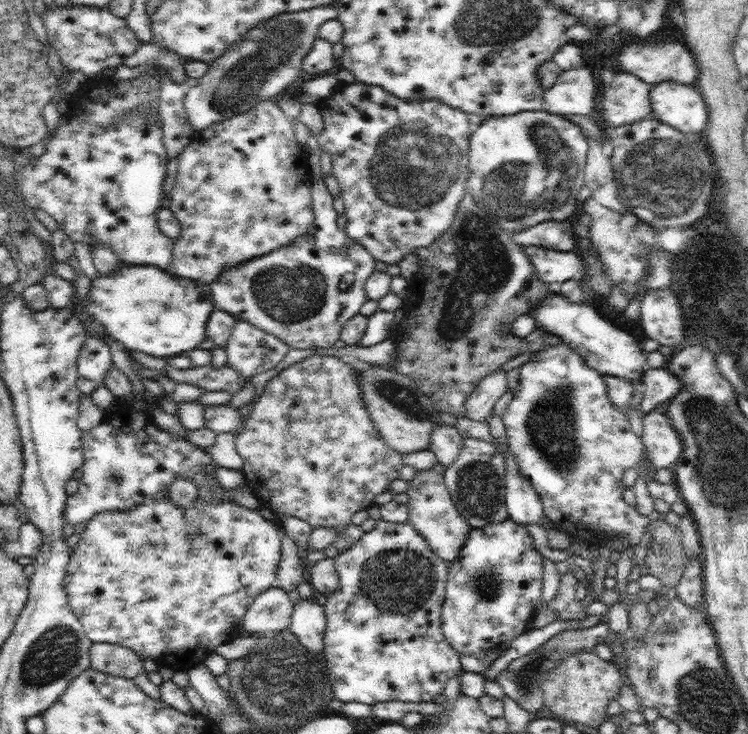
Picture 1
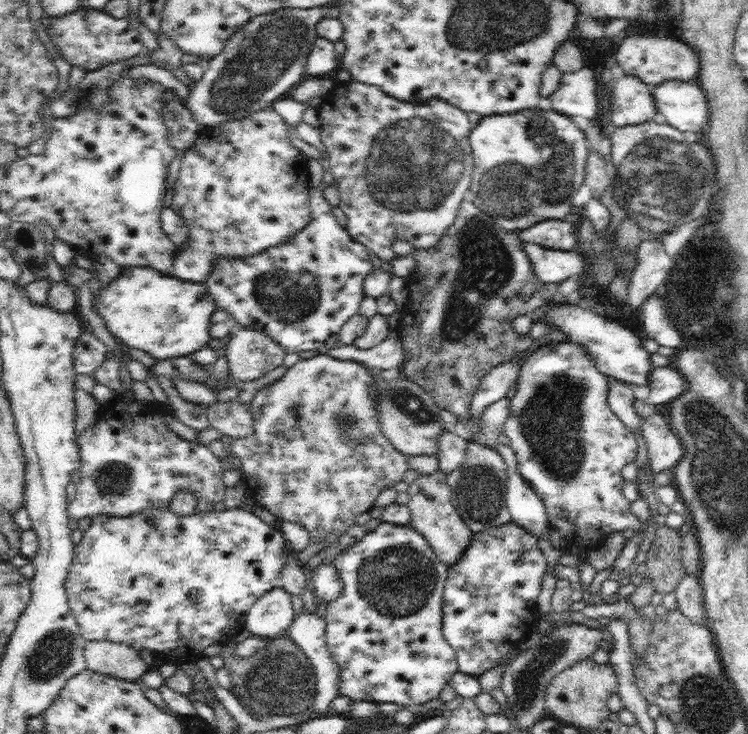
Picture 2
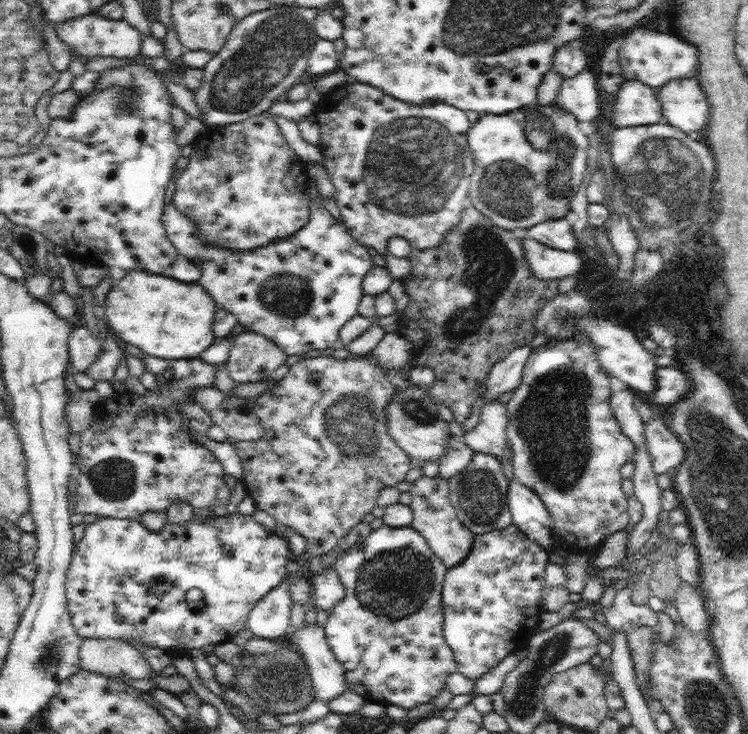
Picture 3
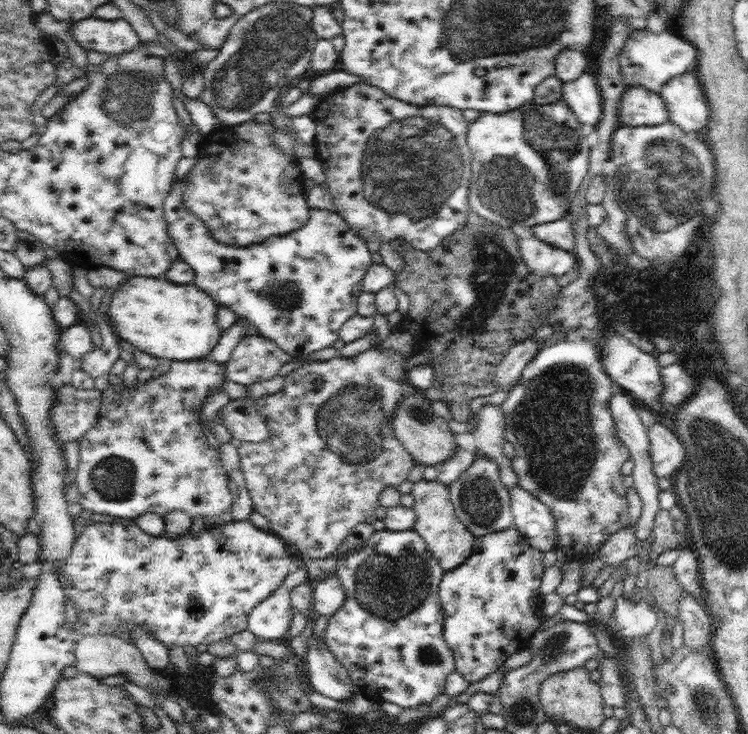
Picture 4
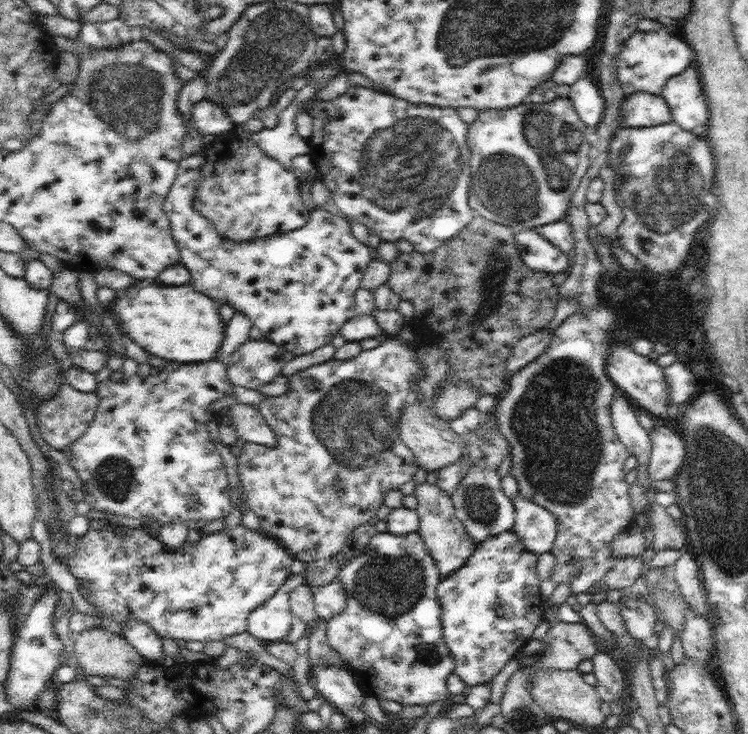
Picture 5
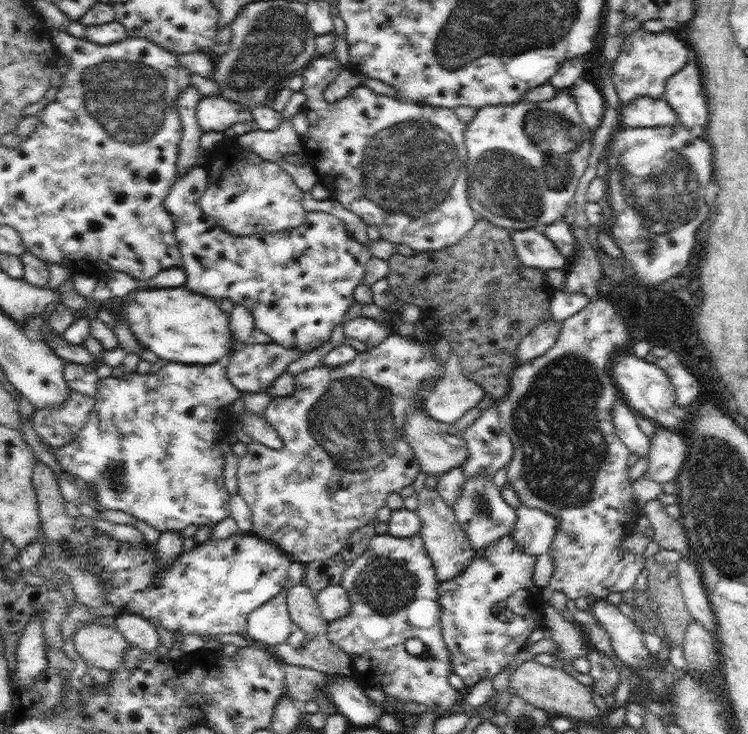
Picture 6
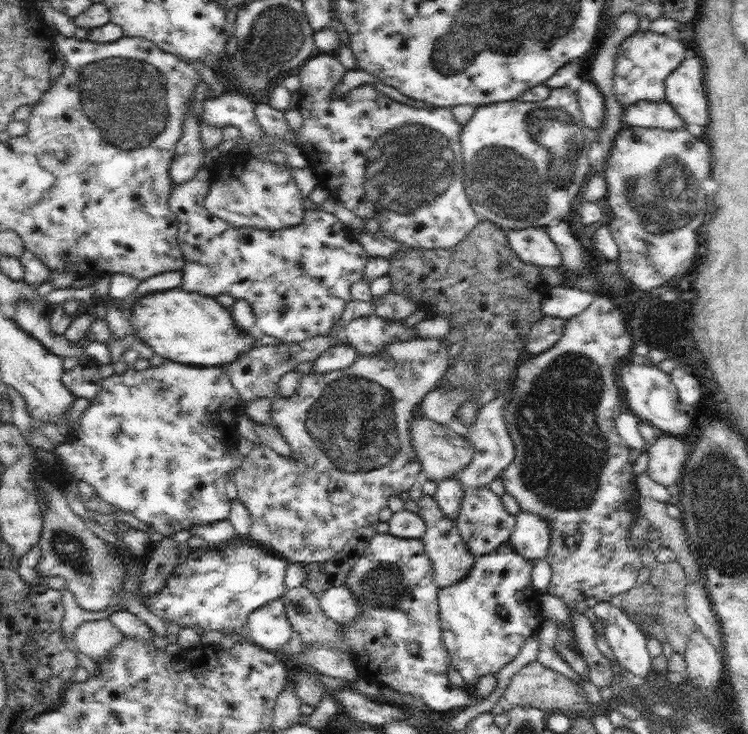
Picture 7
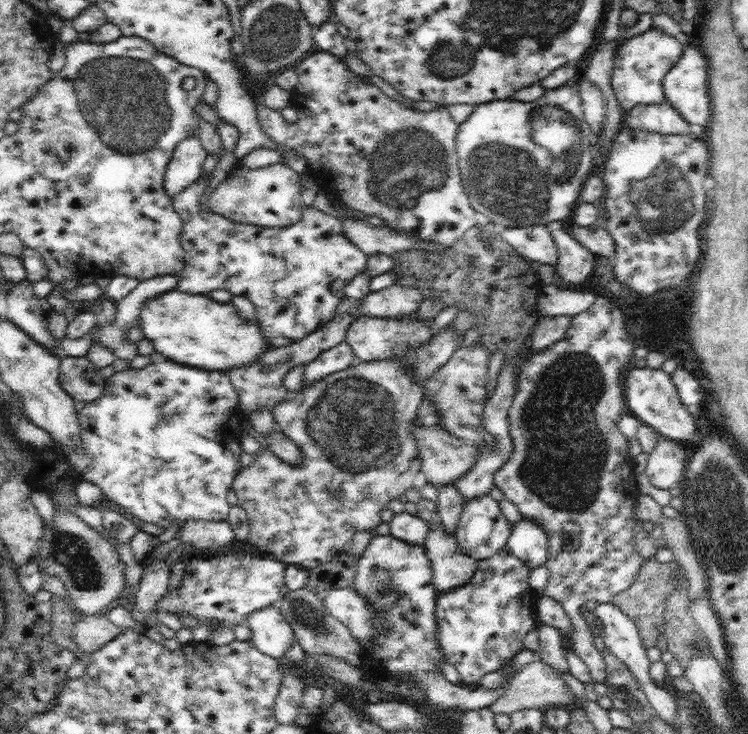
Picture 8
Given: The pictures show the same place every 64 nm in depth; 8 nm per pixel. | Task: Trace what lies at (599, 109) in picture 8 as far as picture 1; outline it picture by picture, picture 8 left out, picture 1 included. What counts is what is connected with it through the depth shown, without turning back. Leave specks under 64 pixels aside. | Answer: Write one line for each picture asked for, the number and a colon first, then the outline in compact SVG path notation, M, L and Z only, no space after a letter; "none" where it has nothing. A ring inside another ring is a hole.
1: M587 68L563 70L549 90L543 90L543 102L551 114L591 114L595 104L595 84Z
2: M581 68L577 72L563 72L557 90L549 96L551 108L569 118L593 118L597 112L595 86L597 82L593 78L593 72L587 68Z
3: M583 70L575 78L563 78L561 90L557 94L557 100L553 102L557 108L563 108L571 112L577 122L591 122L599 114L597 98L597 78L593 78L591 72Z
4: M583 72L573 82L563 82L563 94L561 100L567 102L567 106L573 110L579 122L585 124L597 124L601 110L601 92L597 86L597 80L593 80L591 74Z
5: M585 74L575 84L565 86L563 96L567 96L573 102L573 108L585 126L591 126L593 130L593 126L601 122L605 100L601 98L599 88Z
6: M585 80L577 88L573 88L571 94L575 98L581 120L585 122L587 128L595 130L601 124L601 118L603 118L605 106L607 106L603 100L603 94L599 94L599 90L591 82L585 82Z
7: M581 82L579 90L577 90L577 102L579 102L579 110L583 114L585 126L591 130L599 130L605 124L607 108L605 108L605 98L597 90L597 86L591 82Z

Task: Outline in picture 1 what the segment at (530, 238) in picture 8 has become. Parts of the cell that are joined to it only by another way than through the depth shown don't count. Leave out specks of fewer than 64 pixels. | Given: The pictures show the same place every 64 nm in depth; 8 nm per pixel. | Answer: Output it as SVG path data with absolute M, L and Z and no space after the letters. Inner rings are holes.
M525 246L523 250L535 268L537 280L541 280L543 284L557 288L571 278L579 278L579 274L583 272L577 252L559 252L543 246Z

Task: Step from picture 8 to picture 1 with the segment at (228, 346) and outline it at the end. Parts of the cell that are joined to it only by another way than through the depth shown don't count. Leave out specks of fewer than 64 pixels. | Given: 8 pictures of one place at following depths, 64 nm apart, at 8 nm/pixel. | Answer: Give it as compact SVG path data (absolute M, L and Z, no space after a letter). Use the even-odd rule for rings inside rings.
M119 262L115 272L107 276L99 274L99 278L91 282L89 302L85 306L85 312L79 310L79 314L87 316L83 318L85 324L95 322L101 334L105 332L111 340L117 340L129 352L143 352L143 354L157 356L157 358L171 358L171 356L179 356L179 354L197 350L197 346L205 340L205 326L213 310L215 306L213 306L209 288L205 284L179 278L155 266L147 266L147 264L133 266L133 264Z

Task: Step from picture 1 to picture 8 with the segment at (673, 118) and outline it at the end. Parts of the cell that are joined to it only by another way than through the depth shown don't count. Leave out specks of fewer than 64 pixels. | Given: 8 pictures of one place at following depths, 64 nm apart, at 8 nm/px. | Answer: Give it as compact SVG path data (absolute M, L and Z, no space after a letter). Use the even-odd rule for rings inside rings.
M689 46L683 50L679 62L669 68L669 72L663 76L663 92L665 92L665 102L671 104L685 122L689 122L689 126L693 124L707 124L709 122L709 114L711 114L711 98L709 98L709 88L707 88L707 74L709 74L709 66L705 56L701 54L701 50L697 46Z

